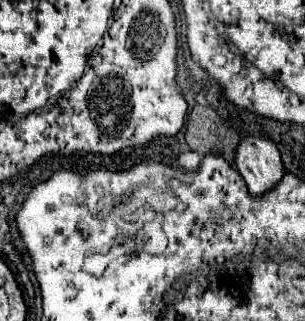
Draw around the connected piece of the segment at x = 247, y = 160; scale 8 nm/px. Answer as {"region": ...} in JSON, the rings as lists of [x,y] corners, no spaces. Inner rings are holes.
{"region":[[[252,136],[244,138],[236,150],[236,170],[254,198],[270,192],[286,172],[276,144],[266,138]]]}

